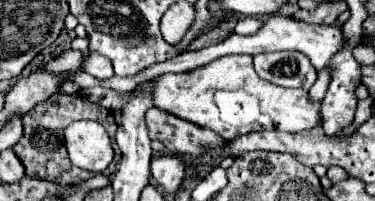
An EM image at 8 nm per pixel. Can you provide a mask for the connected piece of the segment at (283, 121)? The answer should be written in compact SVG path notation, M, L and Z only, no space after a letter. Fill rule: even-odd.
M227 55L219 57L203 67L185 73L165 73L137 85L131 93L121 93L111 87L91 87L81 89L77 95L85 101L97 103L101 107L125 107L133 95L149 91L153 107L171 113L179 119L195 123L199 127L219 133L225 141L233 141L241 135L259 129L277 129L289 133L303 133L319 123L319 103L309 103L307 93L301 89L285 89L263 81L255 69L249 55ZM219 91L219 107L215 105L215 93Z

